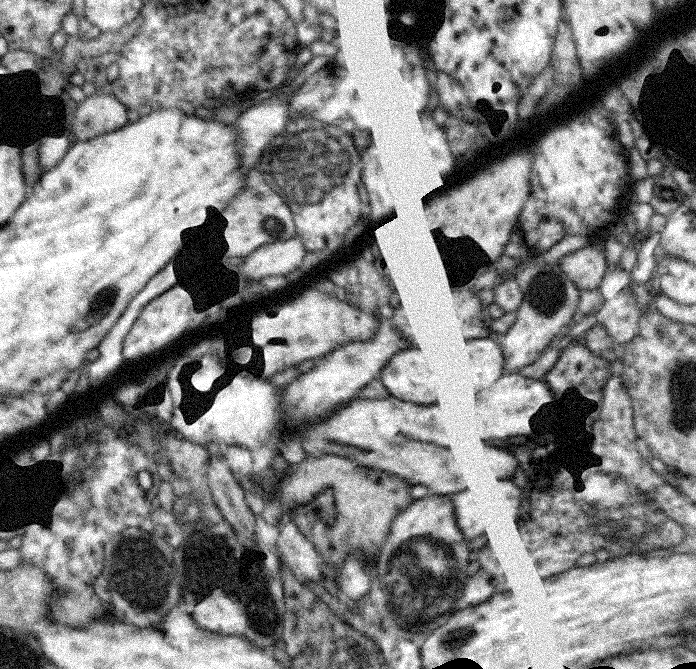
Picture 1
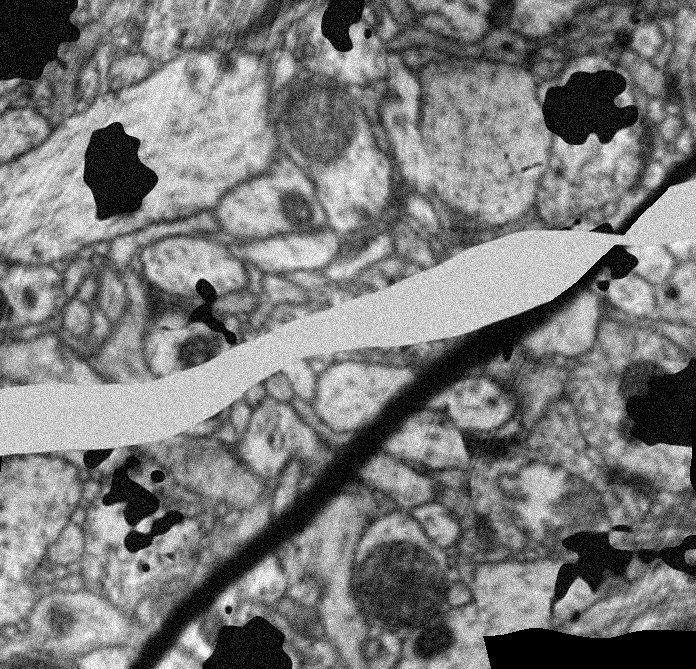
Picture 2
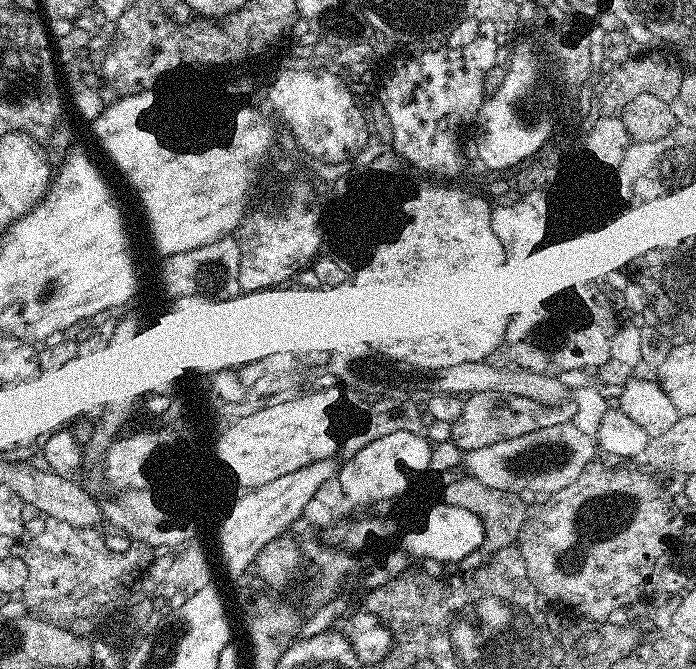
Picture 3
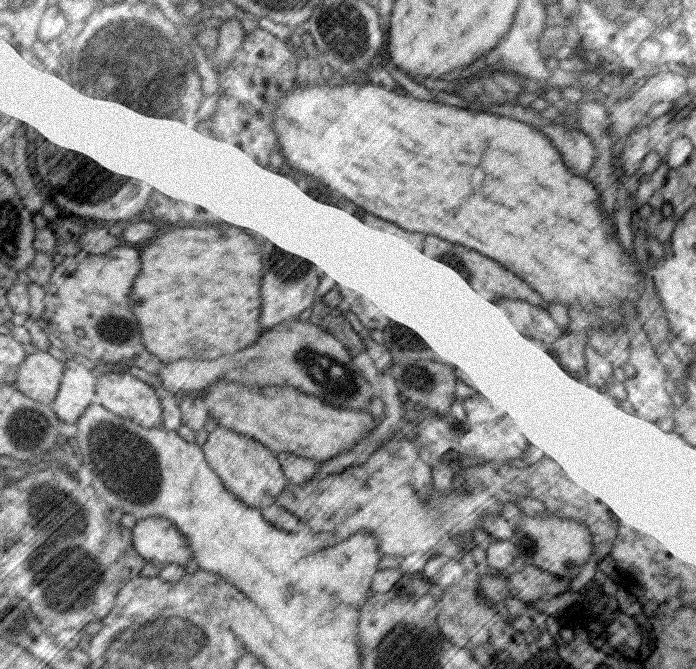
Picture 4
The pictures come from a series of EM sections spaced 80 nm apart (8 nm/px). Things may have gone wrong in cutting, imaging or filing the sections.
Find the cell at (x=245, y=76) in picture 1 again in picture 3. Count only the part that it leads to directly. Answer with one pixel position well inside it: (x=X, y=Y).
(x=147, y=50)

